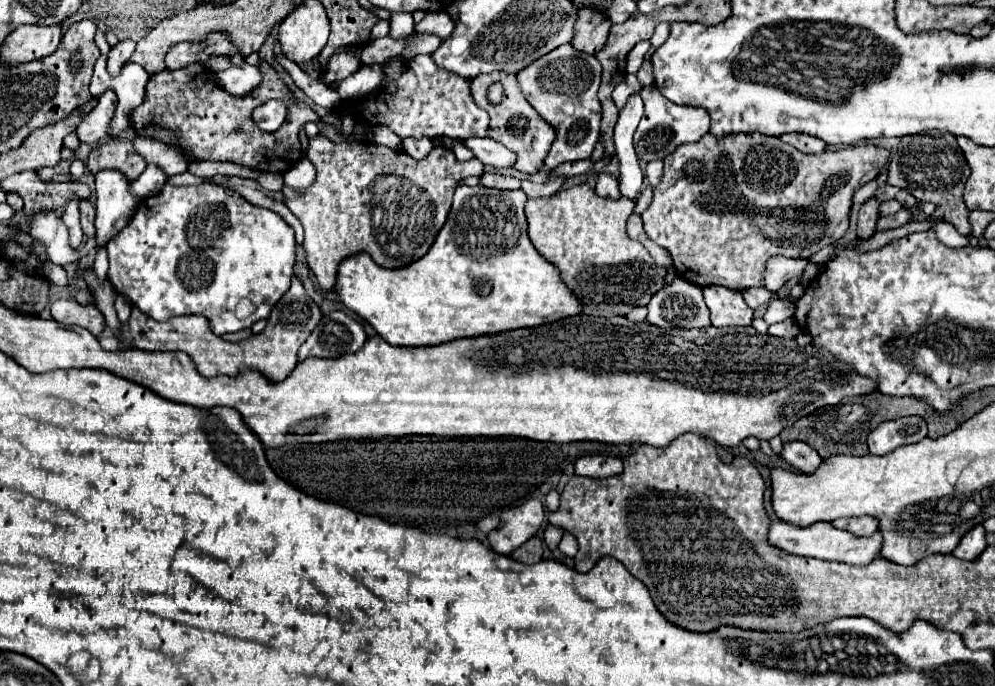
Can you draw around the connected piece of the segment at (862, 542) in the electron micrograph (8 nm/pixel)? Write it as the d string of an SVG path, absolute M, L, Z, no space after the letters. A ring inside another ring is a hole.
M769 515L769 517L771 517L771 525L767 531L767 541L773 547L777 547L789 555L843 561L843 563L851 563L851 565L867 565L879 553L879 543L881 543L879 533L875 533L871 539L855 539L855 535L847 535L845 531L835 529L831 523L815 523L807 529L799 529L799 527L791 527L791 525L775 519L775 515Z

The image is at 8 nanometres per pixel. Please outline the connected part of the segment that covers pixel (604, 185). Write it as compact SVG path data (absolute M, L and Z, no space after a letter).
M599 173L595 191L597 191L597 195L601 195L601 197L619 199L619 183L617 183L617 179L615 179L613 175L609 175L609 173Z

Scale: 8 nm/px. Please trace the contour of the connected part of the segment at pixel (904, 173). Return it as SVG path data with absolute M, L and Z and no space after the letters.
M951 133L901 137L899 151L891 159L887 177L889 185L907 189L917 201L937 203L939 209L935 211L935 217L941 217L951 225L955 225L961 235L971 235L971 225L967 221L969 209L963 203L963 189L967 179L969 179L969 165L963 157L963 151L957 145L955 135Z

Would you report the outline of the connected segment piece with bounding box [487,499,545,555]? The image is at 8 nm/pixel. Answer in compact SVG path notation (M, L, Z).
M535 499L527 501L521 507L515 507L513 511L503 513L499 527L487 537L491 549L501 555L509 555L537 533L543 523L543 517L545 509L541 501Z

